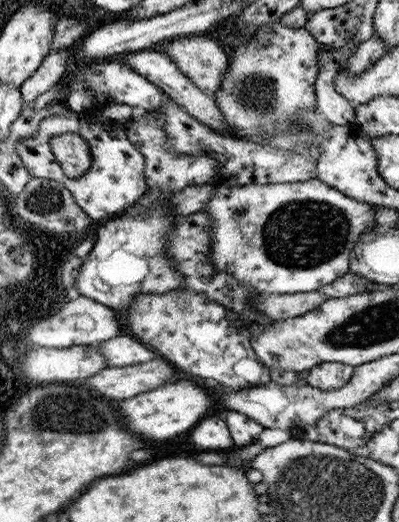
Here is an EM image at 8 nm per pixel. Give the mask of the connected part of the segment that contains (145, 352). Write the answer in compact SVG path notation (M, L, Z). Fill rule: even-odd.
M120 334L99 344L100 354L106 358L108 367L122 368L152 361L159 355L146 344L140 343L134 337Z

